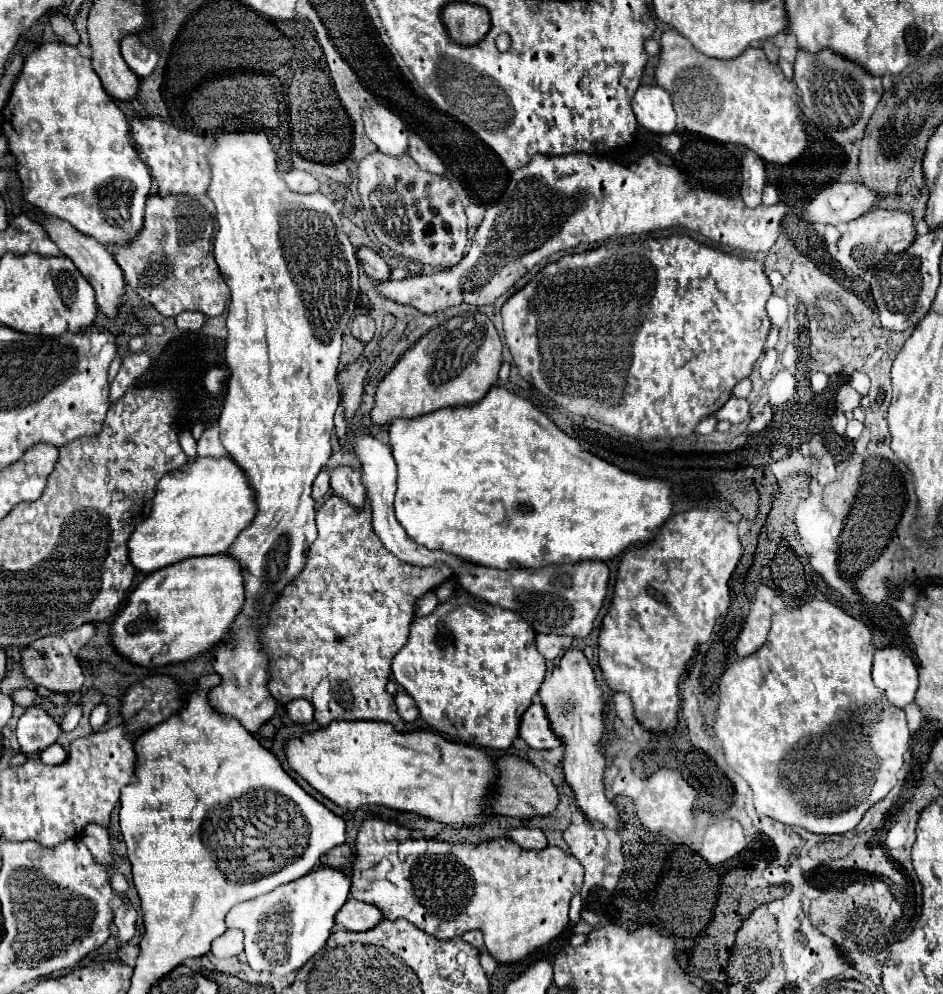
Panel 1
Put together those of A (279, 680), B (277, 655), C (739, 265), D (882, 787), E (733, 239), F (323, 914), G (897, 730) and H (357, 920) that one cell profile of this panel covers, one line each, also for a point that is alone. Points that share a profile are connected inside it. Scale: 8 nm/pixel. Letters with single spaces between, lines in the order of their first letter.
A B
C
D G
E
F
H

